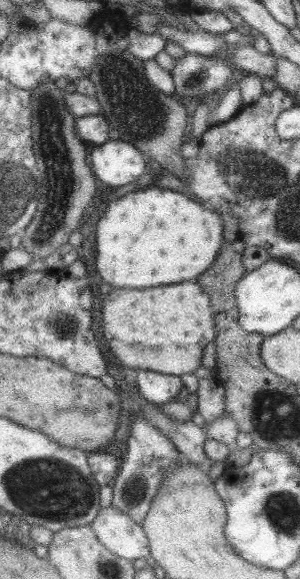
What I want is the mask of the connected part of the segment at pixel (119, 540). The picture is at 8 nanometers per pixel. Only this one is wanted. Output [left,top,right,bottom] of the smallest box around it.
[90,506,150,561]

